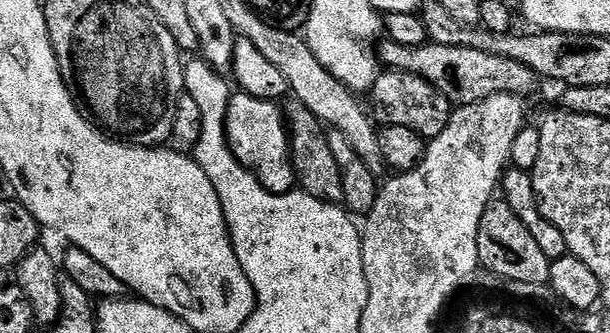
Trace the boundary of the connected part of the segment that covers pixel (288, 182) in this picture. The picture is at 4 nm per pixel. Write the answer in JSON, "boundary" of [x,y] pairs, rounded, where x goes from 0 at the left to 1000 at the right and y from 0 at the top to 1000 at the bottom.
{"boundary":[[[397,279],[380,282],[372,330],[372,432],[393,495],[418,523],[436,574],[470,586],[485,571],[487,517],[477,489],[477,411],[470,402],[466,324],[456,306]]]}

